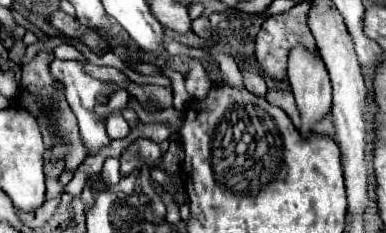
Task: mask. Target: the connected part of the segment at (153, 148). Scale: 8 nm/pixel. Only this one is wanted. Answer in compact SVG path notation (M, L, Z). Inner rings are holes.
M136 140L120 156L120 172L122 172L122 176L128 176L136 168L142 168L150 162L160 160L160 156L162 156L162 152L160 152L158 144L154 144L150 140Z

